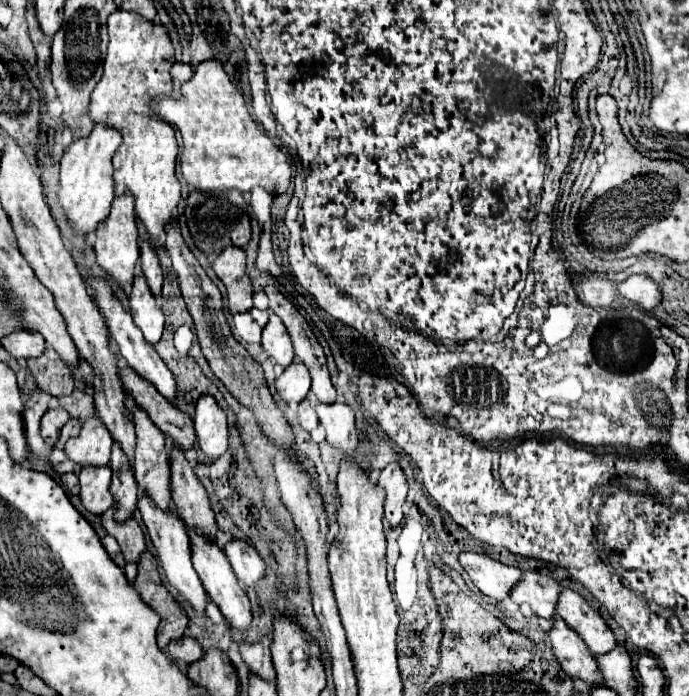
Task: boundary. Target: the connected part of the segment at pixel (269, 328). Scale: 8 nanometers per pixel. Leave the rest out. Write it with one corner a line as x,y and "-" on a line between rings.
276,314
270,316
270,320
262,332
262,348
282,368
286,368
294,362
294,348
292,348
290,336
288,336
288,330

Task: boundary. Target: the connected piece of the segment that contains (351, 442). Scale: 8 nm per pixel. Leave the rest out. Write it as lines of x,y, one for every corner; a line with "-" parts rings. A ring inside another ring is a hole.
344,402
332,406
314,406
320,426
326,430
326,442
344,456
354,458
358,450
358,432
354,426
354,412

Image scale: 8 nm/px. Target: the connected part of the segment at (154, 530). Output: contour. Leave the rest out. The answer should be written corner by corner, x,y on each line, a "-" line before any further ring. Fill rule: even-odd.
140,496
138,500
138,510
142,514
142,520
148,528
148,534
150,534
150,540
158,552
158,562
164,570
164,576
168,580
168,584
184,598
184,602
196,612
196,614
204,614
206,612
206,590
192,566
192,552
190,552
190,538
188,538
188,532
186,532
186,526
184,522
178,520
176,512
170,510
170,512
162,512
158,510
146,496

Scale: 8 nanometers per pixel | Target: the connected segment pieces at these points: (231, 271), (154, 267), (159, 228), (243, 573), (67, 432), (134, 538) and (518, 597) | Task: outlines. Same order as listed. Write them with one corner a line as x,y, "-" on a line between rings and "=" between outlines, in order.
228,246
212,262
216,276
228,290
230,314
248,312
252,308
252,284
246,274
246,254
242,248
=
150,244
140,246
140,270
150,286
150,292
154,296
160,296
160,286
162,286
162,270
158,264
158,256
=
116,10
108,18
108,38
104,74
92,92
88,114
94,124
106,124
122,134
122,144
114,154
112,178
118,188
126,188
134,196
136,218
148,230
152,246
160,248
180,202
180,182
174,174
178,144
174,128
152,112
150,102
172,92
170,68
176,62
174,46
166,28
122,10
=
232,540
224,546
224,552
232,564
232,570
238,578
238,582
244,588
254,588
264,580
266,576
266,562
260,558
260,554
248,546
244,540
=
70,418
70,422
66,422
66,426
62,428
62,434
60,434
60,440
58,440
58,448
64,448
64,444
66,444
66,440
68,438
72,438
72,436
76,436
78,434
78,430
80,430
80,420
76,420
76,418
=
106,510
102,514
102,526
106,528
106,532
110,536
114,536
118,540
126,562
140,560
140,554
146,550
146,544
144,544
144,532
134,518
130,518
130,522
122,522
122,526
118,526
118,522
114,522
112,514
=
524,572
520,582
510,590
510,598
516,604
530,604
532,612
536,616
542,616
546,620
554,618
554,602
558,600
560,584
540,572

